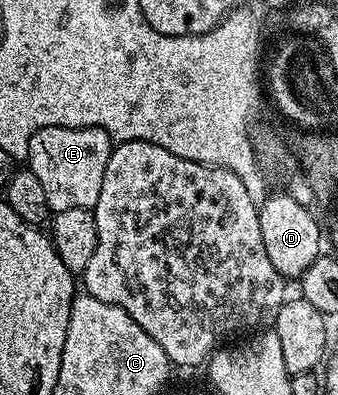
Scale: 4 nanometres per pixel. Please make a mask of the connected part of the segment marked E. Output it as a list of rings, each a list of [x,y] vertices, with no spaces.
[[[42,127],[29,141],[29,169],[45,192],[52,212],[78,207],[94,208],[101,197],[105,165],[109,165],[113,140],[100,127]]]

